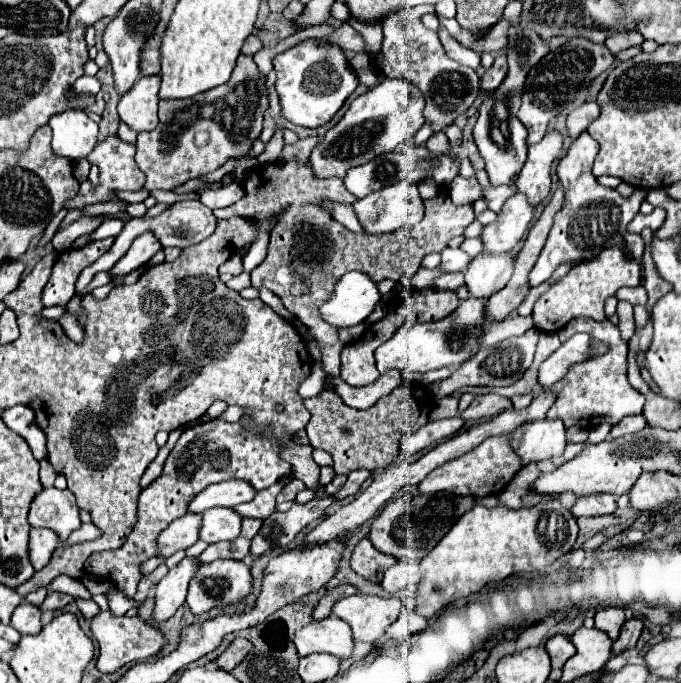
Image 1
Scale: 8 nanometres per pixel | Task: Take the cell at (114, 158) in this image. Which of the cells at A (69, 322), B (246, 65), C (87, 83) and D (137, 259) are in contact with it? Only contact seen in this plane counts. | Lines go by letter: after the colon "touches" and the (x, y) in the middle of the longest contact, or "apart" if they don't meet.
A: apart
B: touches (139, 167)
C: apart
D: apart

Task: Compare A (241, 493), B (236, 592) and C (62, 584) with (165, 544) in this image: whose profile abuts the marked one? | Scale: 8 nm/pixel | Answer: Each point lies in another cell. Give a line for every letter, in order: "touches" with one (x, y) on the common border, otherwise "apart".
A: touches (194, 511)
B: apart
C: apart

